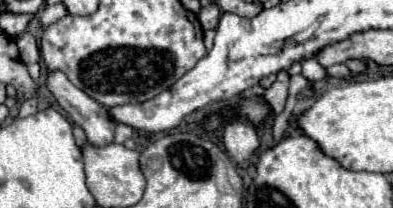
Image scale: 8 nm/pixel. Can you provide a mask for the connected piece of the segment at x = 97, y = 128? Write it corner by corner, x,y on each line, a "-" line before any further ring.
48,71
46,87
70,115
70,119
84,129
90,145
106,147
112,143
114,123
108,119
104,105
96,103
82,89
74,87
62,71

